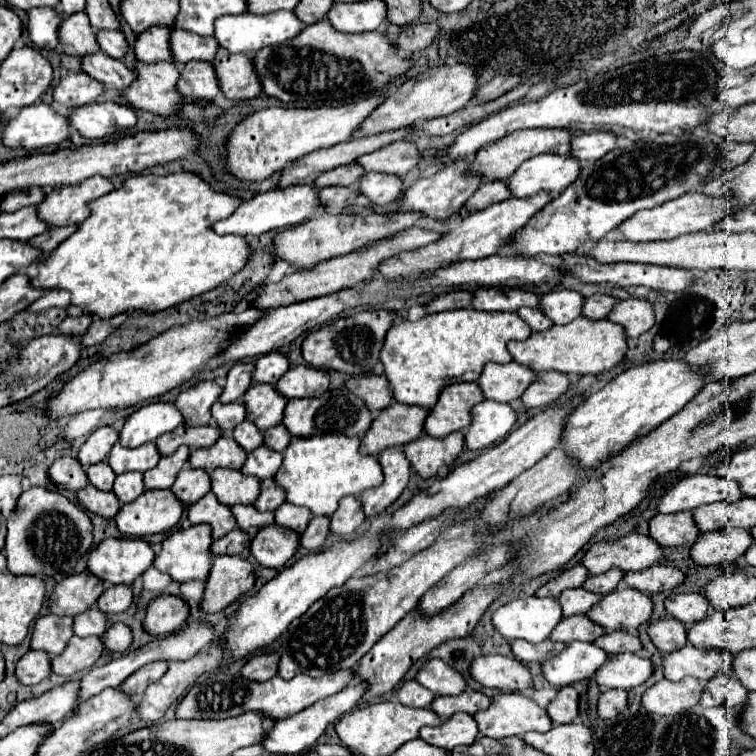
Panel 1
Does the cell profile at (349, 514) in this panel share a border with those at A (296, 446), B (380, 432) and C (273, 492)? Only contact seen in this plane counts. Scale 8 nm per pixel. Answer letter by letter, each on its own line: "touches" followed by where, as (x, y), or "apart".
A: touches (339, 502)
B: apart
C: apart

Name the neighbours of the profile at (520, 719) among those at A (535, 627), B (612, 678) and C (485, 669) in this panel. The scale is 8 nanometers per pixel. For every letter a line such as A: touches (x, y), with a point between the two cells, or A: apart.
A: apart
B: apart
C: touches (513, 690)

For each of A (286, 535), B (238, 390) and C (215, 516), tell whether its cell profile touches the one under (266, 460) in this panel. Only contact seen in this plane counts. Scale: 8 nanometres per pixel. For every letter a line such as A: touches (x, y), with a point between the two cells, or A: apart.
A: apart
B: apart
C: apart

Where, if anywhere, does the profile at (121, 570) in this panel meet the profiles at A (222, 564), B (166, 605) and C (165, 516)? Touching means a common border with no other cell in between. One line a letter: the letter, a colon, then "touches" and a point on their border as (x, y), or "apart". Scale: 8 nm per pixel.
A: apart
B: apart
C: touches (131, 536)

